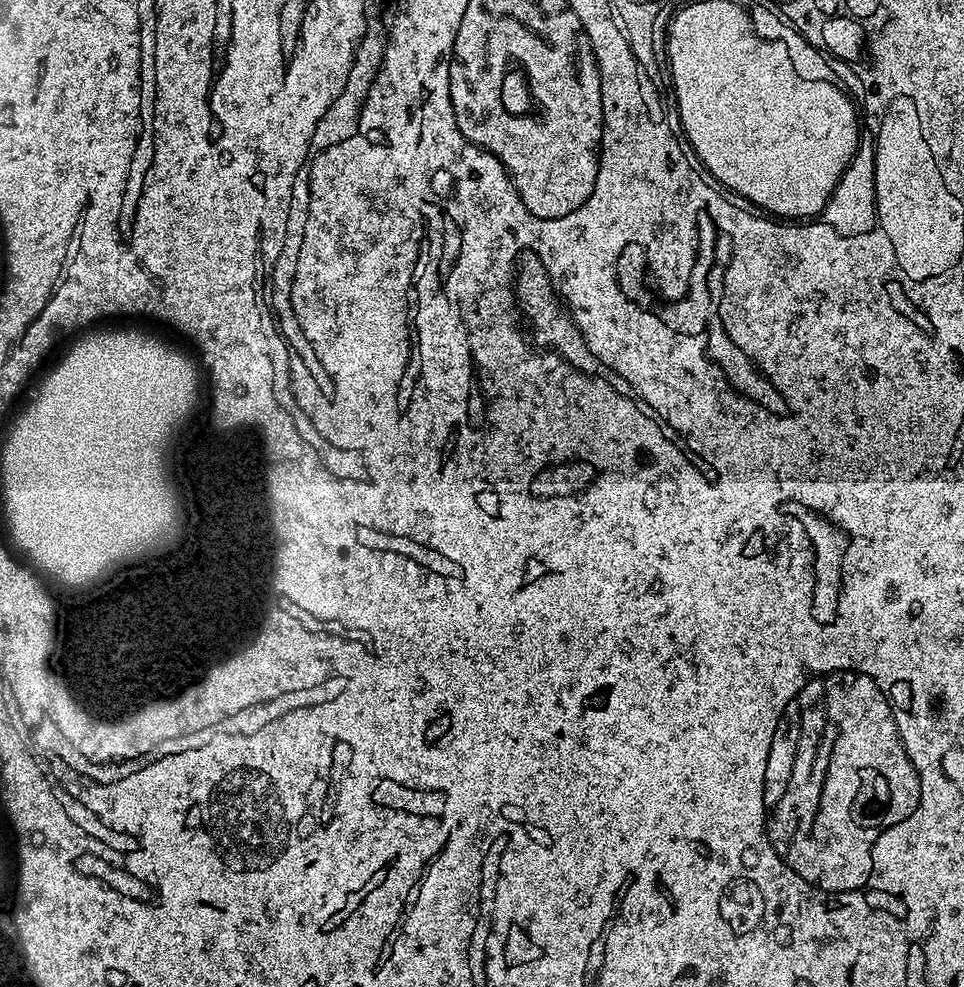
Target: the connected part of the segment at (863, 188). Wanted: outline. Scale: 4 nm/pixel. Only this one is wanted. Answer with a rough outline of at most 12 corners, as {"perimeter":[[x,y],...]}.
{"perimeter":[[819,44],[862,113],[862,135],[819,223],[875,225],[880,116],[852,60]]}

